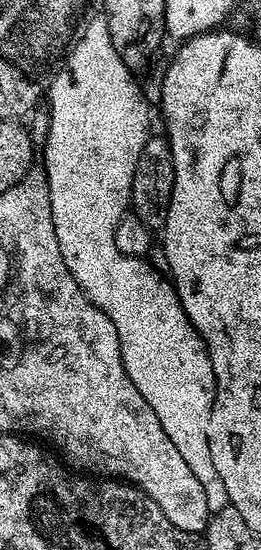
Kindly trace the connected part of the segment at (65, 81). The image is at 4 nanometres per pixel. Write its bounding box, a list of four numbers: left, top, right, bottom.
[41,16,229,514]

